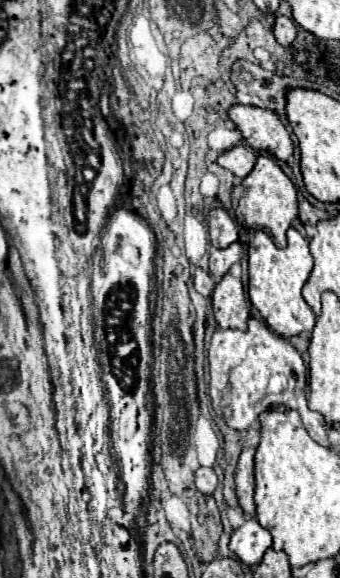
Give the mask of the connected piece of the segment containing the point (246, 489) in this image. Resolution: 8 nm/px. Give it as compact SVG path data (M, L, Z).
M248 448L240 454L238 466L236 466L236 496L238 504L244 510L244 514L256 516L256 504L254 504L254 448Z

